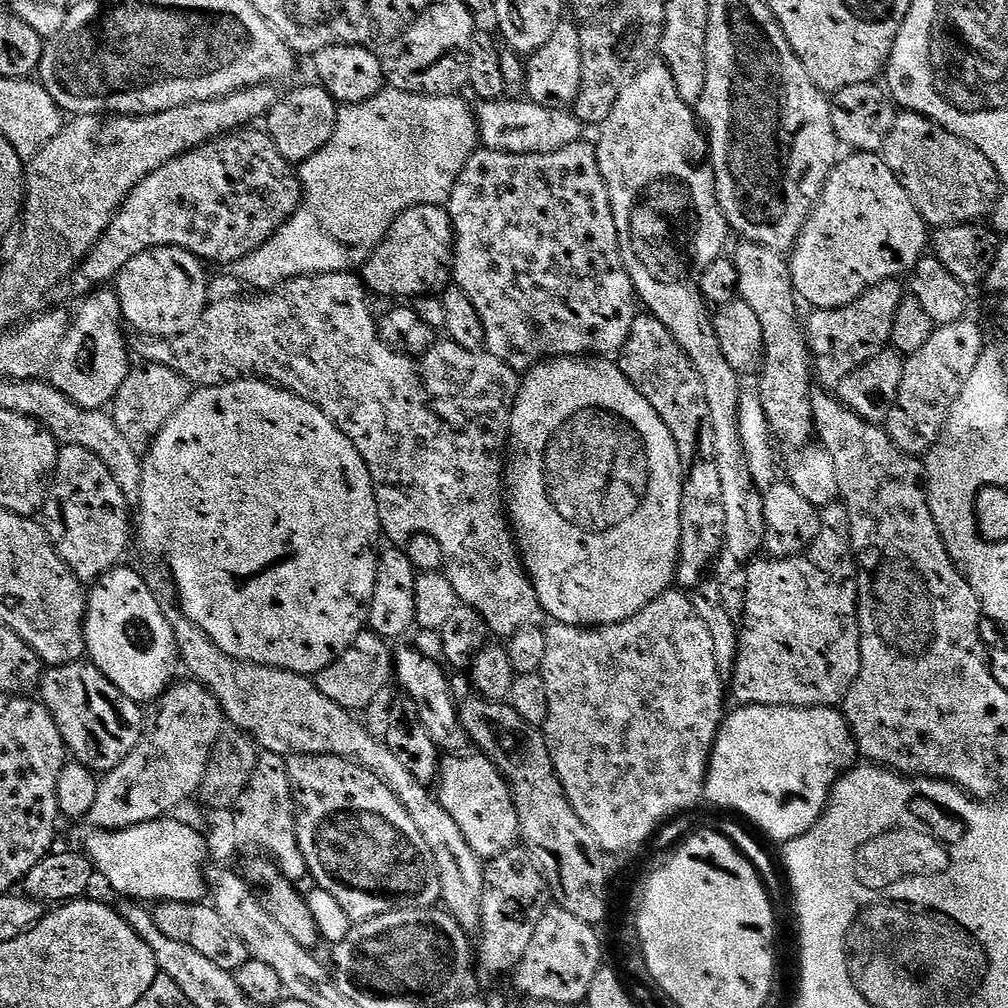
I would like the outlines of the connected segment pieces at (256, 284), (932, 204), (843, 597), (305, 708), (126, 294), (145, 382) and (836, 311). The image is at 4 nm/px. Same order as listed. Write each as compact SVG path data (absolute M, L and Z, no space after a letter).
M385 87L377 96L366 102L343 105L336 113L336 125L330 142L326 142L326 146L322 146L322 150L318 150L318 154L314 154L299 165L298 175L302 195L300 204L296 207L296 213L261 248L254 250L246 258L236 261L234 271L236 271L237 278L242 283L249 284L252 290L271 290L298 276L317 276L331 272L356 272L363 269L365 262L372 256L373 250L384 240L384 235L390 230L390 226L406 209L419 204L447 205L458 174L464 169L469 158L478 151L480 144L480 130L476 123L473 105L471 103L468 105L466 101L460 99L464 98L459 95L418 96L414 92L399 92L397 88Z
M901 111L897 115L882 155L929 226L983 221L1002 193L998 174L986 154L917 112Z
M843 503L829 504L820 512L820 529L814 542L798 556L788 556L784 560L775 558L753 559L751 562L740 566L737 572L732 572L728 577L723 577L724 609L734 618L740 649L736 659L736 669L730 677L730 692L740 699L741 705L765 704L775 708L836 708L843 705L849 690L860 673L862 654L860 653L860 617L858 615L858 601L856 599L856 558L852 555L852 535L850 534L850 518Z
M182 614L173 615L171 622L176 649L180 651L179 663L188 667L187 675L211 690L222 706L225 721L231 727L248 733L263 751L283 757L289 754L342 756L345 760L355 760L390 786L398 802L406 806L406 814L414 818L414 826L418 826L422 838L426 838L426 846L430 846L434 854L440 879L440 904L444 911L460 923L464 932L479 933L486 864L478 854L474 854L474 850L470 850L470 842L466 842L458 822L454 822L450 813L440 805L433 789L418 782L418 778L402 766L402 758L398 758L383 739L376 737L375 740L356 721L359 719L353 713L330 702L330 698L316 688L315 679L281 668L230 658L230 654L222 654L222 650L210 642L206 630L194 627Z
M151 248L130 258L114 281L123 323L141 336L186 334L202 318L210 303L204 268L201 261L181 248Z
M147 362L129 367L126 382L118 386L118 394L112 399L110 411L114 422L118 422L118 430L128 439L129 445L138 453L147 453L156 435L170 422L170 418L192 395L193 385L188 379L166 366L158 366Z
M893 278L884 280L881 284L875 284L870 290L862 293L853 304L847 304L845 308L817 308L809 311L808 320L806 316L808 350L812 358L815 379L819 383L821 380L824 383L821 385L825 389L839 389L842 378L846 378L846 374L858 370L858 366L870 362L870 358L874 358L874 354L889 347L894 330L895 315L898 314L899 304L903 302L906 295L905 285L903 288L900 283L899 279Z

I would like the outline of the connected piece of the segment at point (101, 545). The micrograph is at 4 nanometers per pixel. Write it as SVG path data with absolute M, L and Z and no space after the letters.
M66 444L60 448L56 472L42 509L42 523L70 571L81 582L95 582L121 563L128 539L133 539L134 524L128 521L130 505L118 490L114 474L90 450Z

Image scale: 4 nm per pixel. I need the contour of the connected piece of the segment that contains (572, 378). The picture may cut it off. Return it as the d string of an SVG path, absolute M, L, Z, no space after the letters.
M561 356L536 365L523 377L516 405L512 408L510 447L506 452L504 486L506 511L518 551L536 587L545 613L557 624L579 628L599 628L601 624L617 624L638 614L650 602L673 587L676 579L676 559L680 553L680 515L684 489L684 464L680 461L674 434L666 430L666 422L658 418L658 410L638 394L638 390L622 374L619 363L608 358Z

